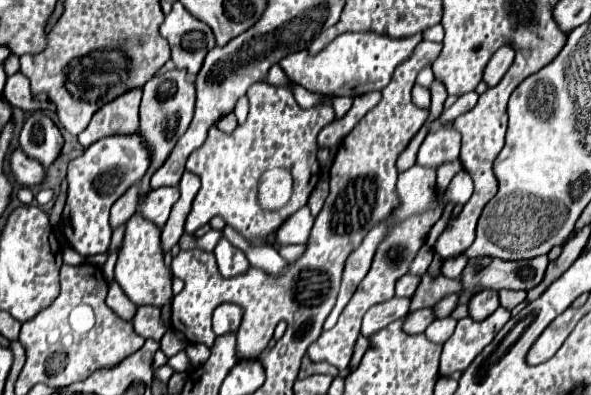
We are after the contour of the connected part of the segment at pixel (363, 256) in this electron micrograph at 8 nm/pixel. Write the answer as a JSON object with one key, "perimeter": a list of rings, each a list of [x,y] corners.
{"perimeter":[[[383,221],[381,225],[375,225],[375,227],[367,233],[367,237],[363,239],[363,245],[359,245],[357,251],[355,251],[353,255],[349,255],[349,259],[347,259],[347,263],[345,263],[345,271],[343,271],[341,291],[339,291],[339,297],[337,297],[337,303],[335,303],[333,311],[329,313],[329,317],[327,317],[327,321],[325,321],[325,329],[331,329],[331,327],[337,323],[337,319],[339,319],[343,307],[349,303],[349,299],[351,299],[351,295],[355,293],[357,285],[359,285],[361,279],[367,275],[367,271],[369,271],[369,267],[371,267],[371,261],[373,261],[373,257],[375,257],[375,247],[387,237],[387,231],[389,231],[389,229],[391,229],[391,227],[389,227],[389,221]]]}

